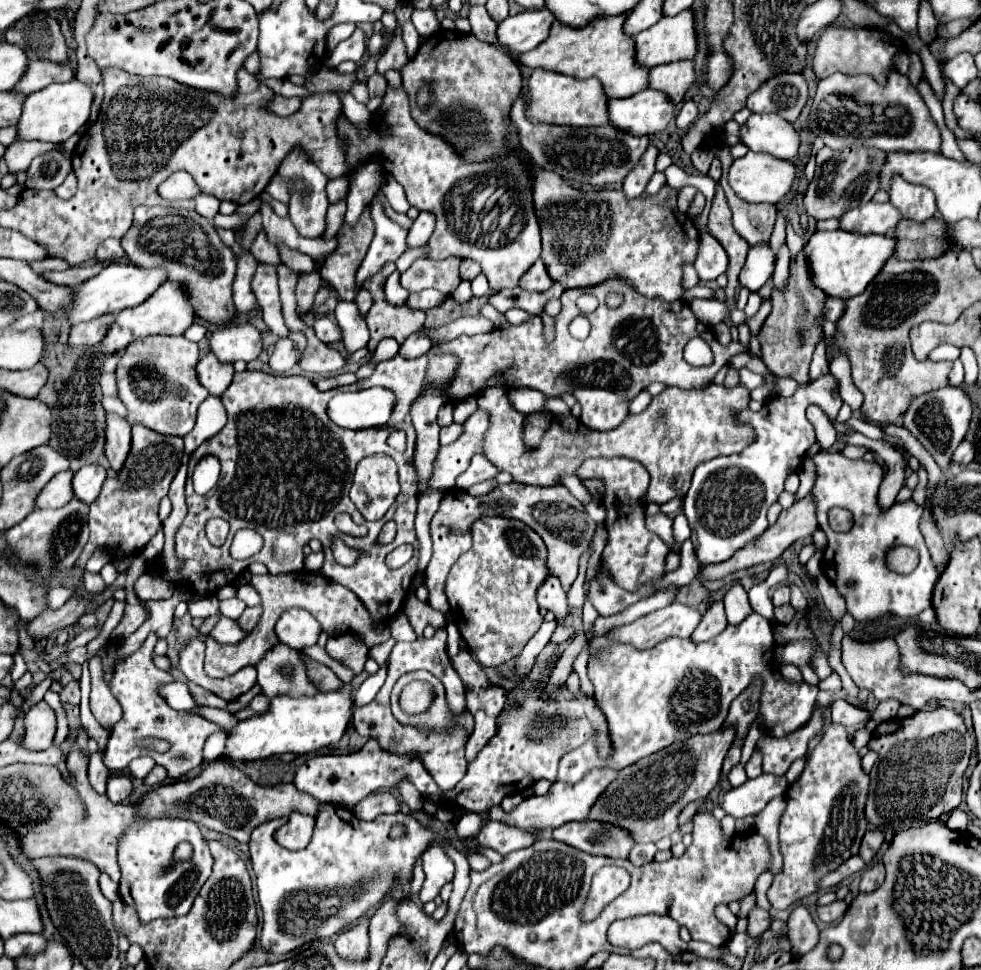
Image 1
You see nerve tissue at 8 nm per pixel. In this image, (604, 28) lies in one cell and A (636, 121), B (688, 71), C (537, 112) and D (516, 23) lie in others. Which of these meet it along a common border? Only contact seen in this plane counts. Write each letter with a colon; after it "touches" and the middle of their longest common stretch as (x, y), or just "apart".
A: touches (629, 95)
B: touches (648, 77)
C: touches (575, 77)
D: touches (539, 43)

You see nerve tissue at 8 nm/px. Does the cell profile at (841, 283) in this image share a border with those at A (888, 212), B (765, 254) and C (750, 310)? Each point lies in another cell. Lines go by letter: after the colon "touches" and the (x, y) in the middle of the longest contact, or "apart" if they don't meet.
A: touches (866, 233)
B: apart
C: apart

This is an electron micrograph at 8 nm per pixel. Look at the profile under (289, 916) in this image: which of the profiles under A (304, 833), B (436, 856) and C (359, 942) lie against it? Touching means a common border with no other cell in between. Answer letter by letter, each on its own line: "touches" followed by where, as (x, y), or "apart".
A: touches (291, 849)
B: touches (427, 847)
C: touches (352, 924)

